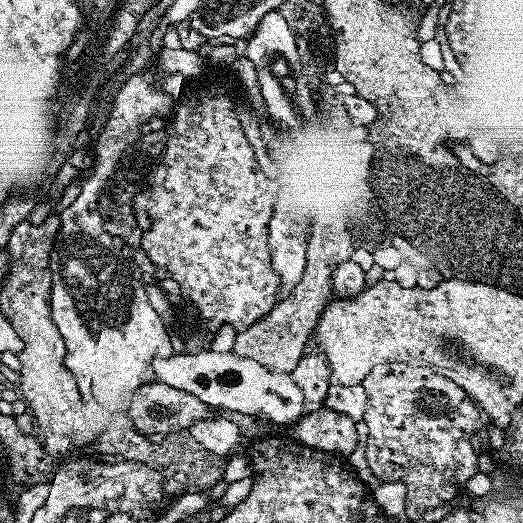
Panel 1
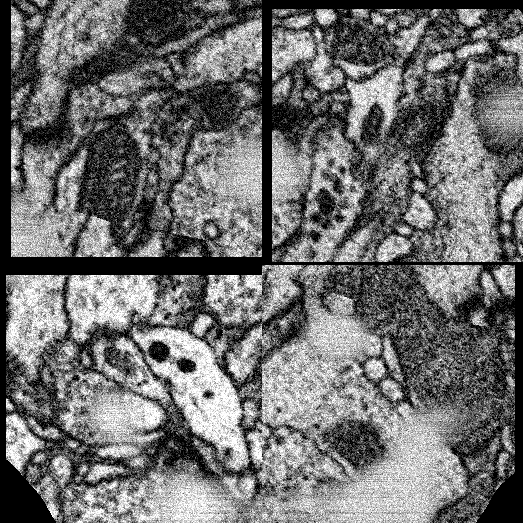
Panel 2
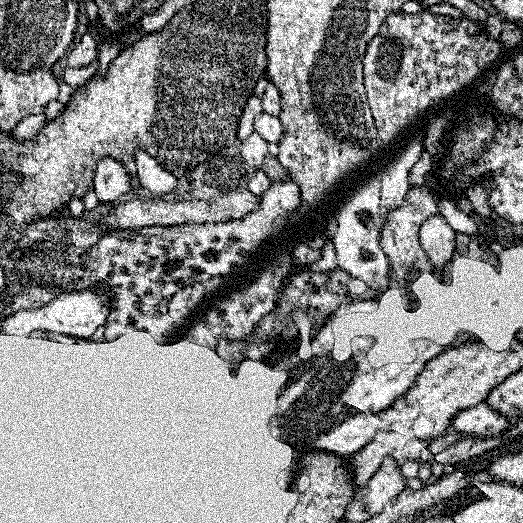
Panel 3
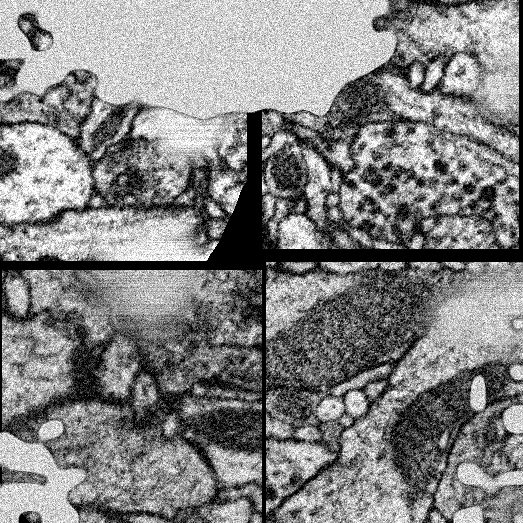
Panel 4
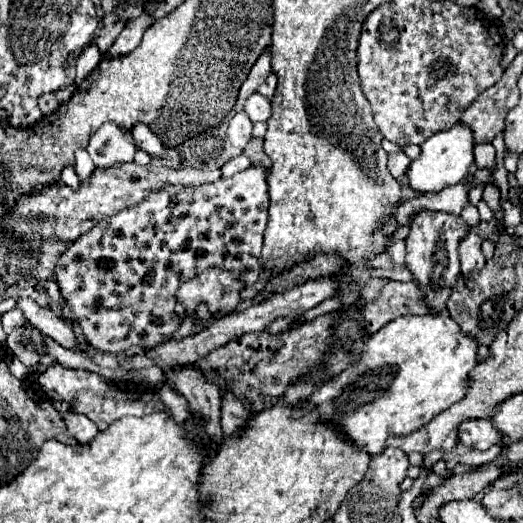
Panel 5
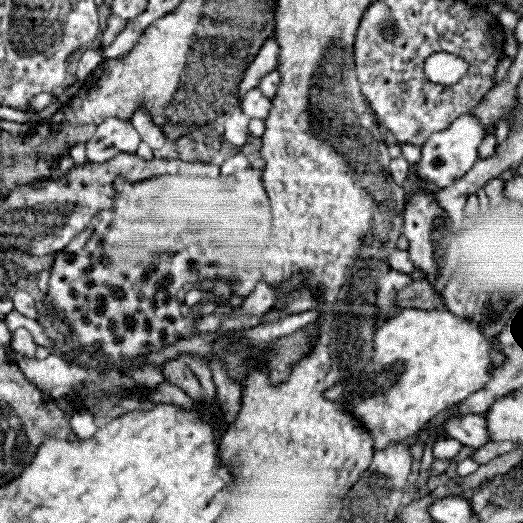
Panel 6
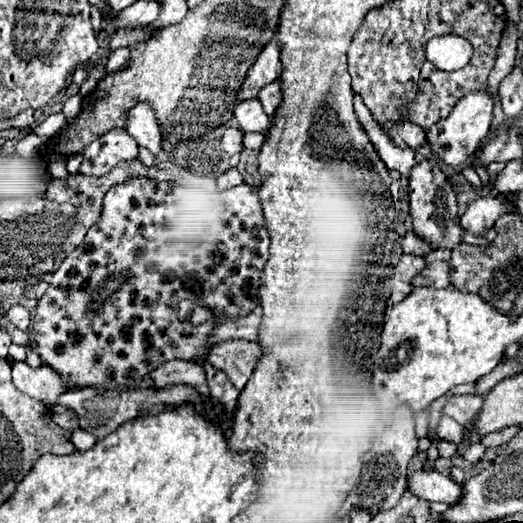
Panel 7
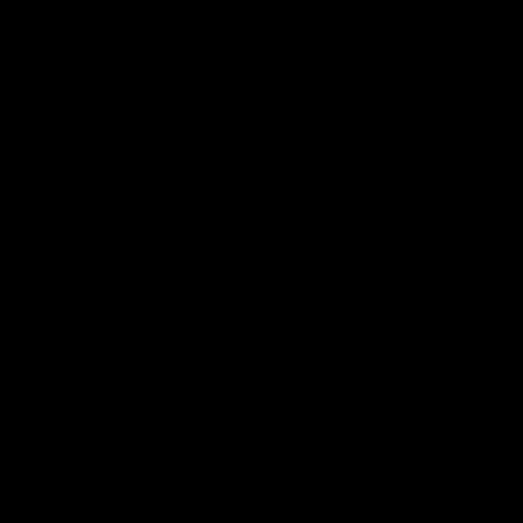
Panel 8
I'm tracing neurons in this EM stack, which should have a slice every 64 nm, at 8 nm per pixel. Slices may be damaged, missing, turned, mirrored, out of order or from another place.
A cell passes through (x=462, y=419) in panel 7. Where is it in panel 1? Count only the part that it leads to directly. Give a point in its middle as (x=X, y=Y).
(x=33, y=498)

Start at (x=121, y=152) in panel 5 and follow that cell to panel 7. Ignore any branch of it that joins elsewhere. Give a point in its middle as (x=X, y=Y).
(x=101, y=155)

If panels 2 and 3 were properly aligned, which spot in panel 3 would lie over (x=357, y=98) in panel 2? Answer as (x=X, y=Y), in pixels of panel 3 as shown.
(x=90, y=324)

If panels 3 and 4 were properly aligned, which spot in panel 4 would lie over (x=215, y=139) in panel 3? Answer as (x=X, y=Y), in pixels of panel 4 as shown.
(x=306, y=384)

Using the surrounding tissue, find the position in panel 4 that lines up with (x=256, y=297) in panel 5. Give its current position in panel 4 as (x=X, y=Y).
(x=237, y=294)

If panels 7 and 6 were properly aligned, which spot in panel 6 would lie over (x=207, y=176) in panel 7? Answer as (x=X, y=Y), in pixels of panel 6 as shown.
(x=210, y=161)

